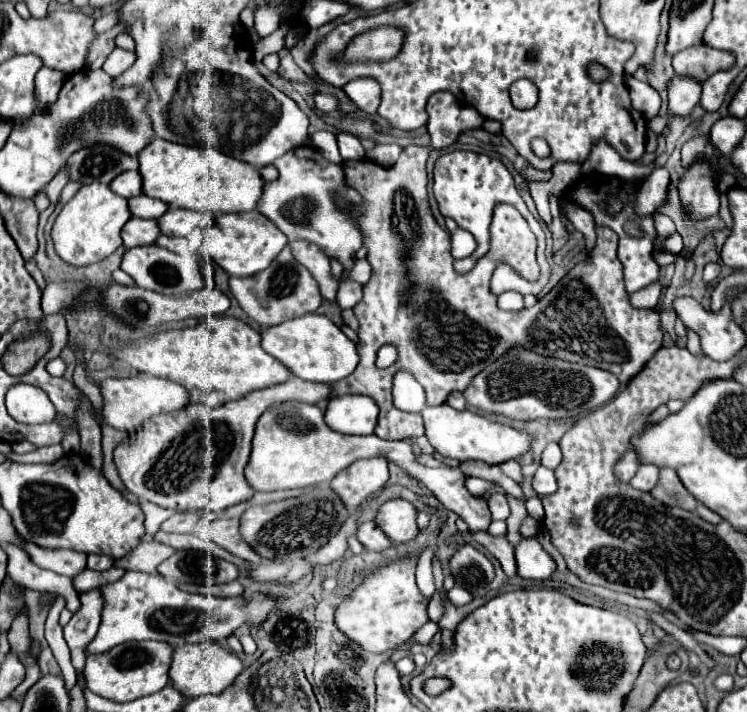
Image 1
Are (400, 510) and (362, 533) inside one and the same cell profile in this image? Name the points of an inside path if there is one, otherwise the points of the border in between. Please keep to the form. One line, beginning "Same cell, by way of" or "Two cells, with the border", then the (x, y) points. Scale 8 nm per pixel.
Two cells, with the border (375, 520), (377, 527), (382, 528), (382, 530), (385, 532), (385, 535), (387, 535), (387, 537), (393, 543)

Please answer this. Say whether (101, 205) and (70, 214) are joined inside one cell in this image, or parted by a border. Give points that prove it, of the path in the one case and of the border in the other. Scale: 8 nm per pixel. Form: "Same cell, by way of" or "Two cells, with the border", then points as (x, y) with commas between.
Same cell, by way of (86, 212)

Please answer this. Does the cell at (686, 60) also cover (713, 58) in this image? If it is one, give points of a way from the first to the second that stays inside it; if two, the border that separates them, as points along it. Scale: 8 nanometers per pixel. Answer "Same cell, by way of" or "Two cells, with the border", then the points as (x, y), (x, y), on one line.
Same cell, by way of (712, 59)

